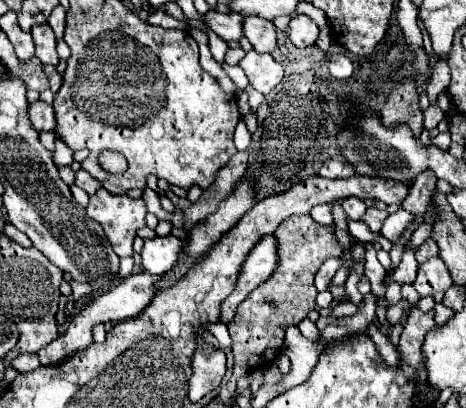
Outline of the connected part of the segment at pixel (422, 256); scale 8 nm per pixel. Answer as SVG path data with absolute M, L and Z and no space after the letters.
M426 239L418 249L416 249L416 259L418 263L424 263L428 257L434 257L438 255L438 247L434 243L434 239Z

